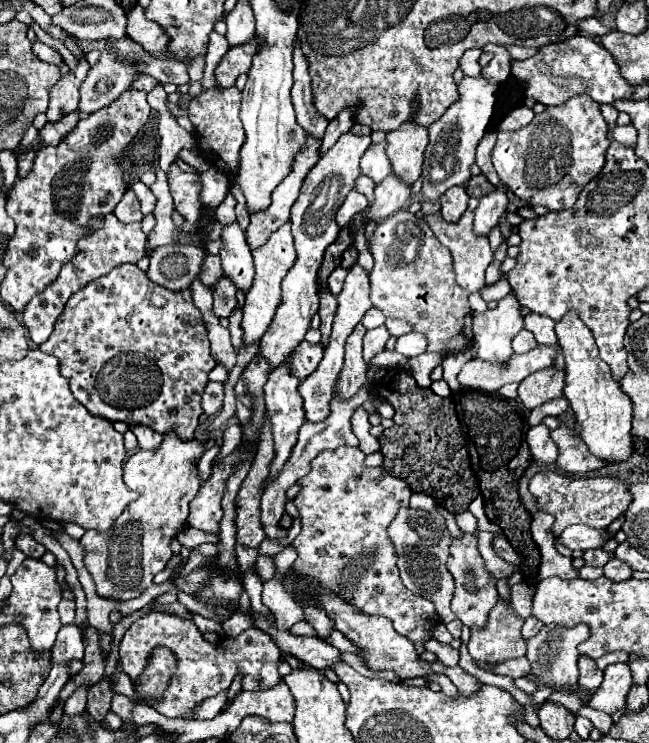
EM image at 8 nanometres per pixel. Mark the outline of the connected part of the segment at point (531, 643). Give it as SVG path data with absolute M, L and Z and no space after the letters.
M578 624L578 626L542 626L540 632L528 640L528 652L526 658L532 664L532 680L536 680L538 684L546 684L546 686L554 686L558 690L574 686L578 682L578 644L582 640L588 638L588 626Z

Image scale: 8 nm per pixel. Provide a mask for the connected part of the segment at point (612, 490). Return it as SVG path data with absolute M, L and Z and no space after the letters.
M544 470L544 472L534 474L528 488L530 488L538 508L556 518L550 528L554 538L558 538L560 532L572 524L588 524L592 528L606 528L620 514L624 514L632 502L632 492L628 492L630 484L622 482L618 478L610 478L610 476L606 476L606 478L602 478L602 476L598 476L598 478L568 478L560 472Z

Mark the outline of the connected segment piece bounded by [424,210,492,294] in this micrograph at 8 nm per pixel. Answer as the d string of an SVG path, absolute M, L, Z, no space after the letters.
M466 210L462 214L462 218L454 224L444 222L440 212L436 214L424 214L424 220L428 222L428 226L432 228L432 232L436 234L436 238L450 250L452 258L454 258L454 272L456 272L456 282L468 292L478 292L480 288L486 286L486 278L484 272L488 268L488 264L492 262L492 248L488 244L488 236L476 236L472 230L472 222L474 222L474 212Z

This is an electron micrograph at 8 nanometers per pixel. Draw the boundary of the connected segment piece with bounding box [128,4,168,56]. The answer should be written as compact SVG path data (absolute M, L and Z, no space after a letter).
M136 4L128 12L128 36L136 40L146 52L156 52L156 56L162 56L164 46L168 48L168 40L162 34L162 28L154 26L144 18L144 8Z

